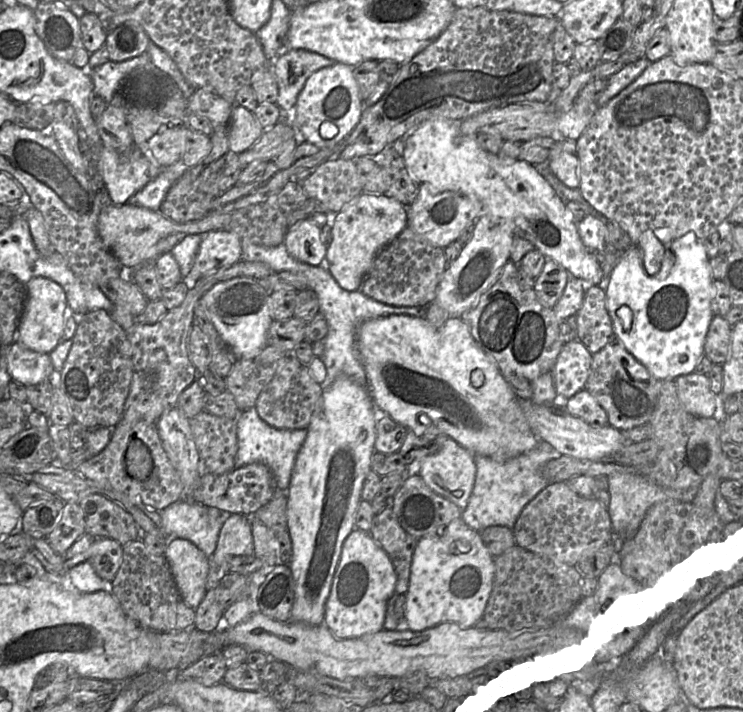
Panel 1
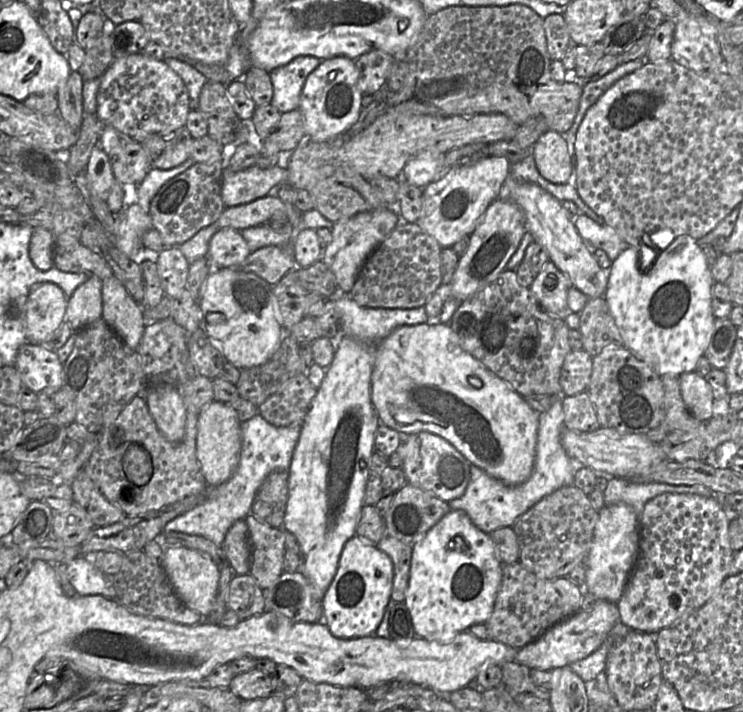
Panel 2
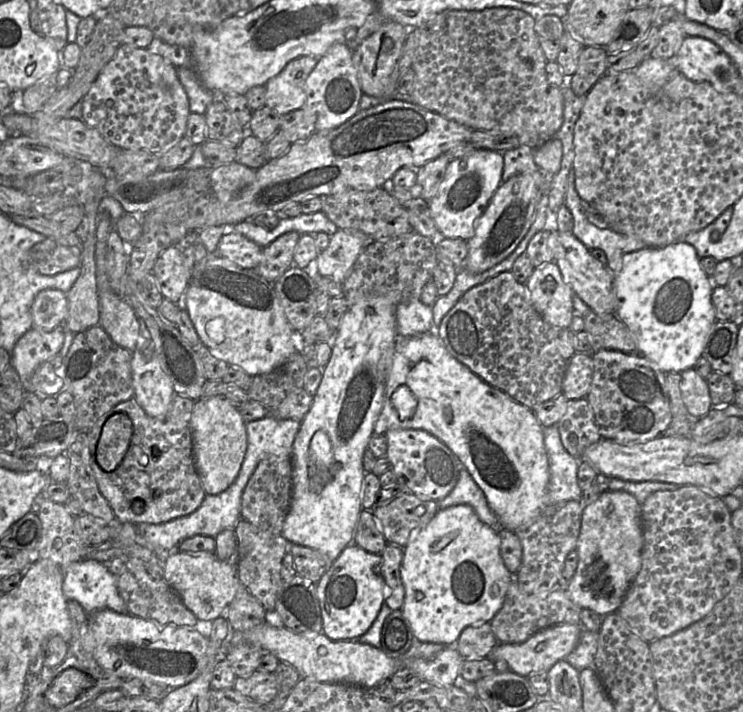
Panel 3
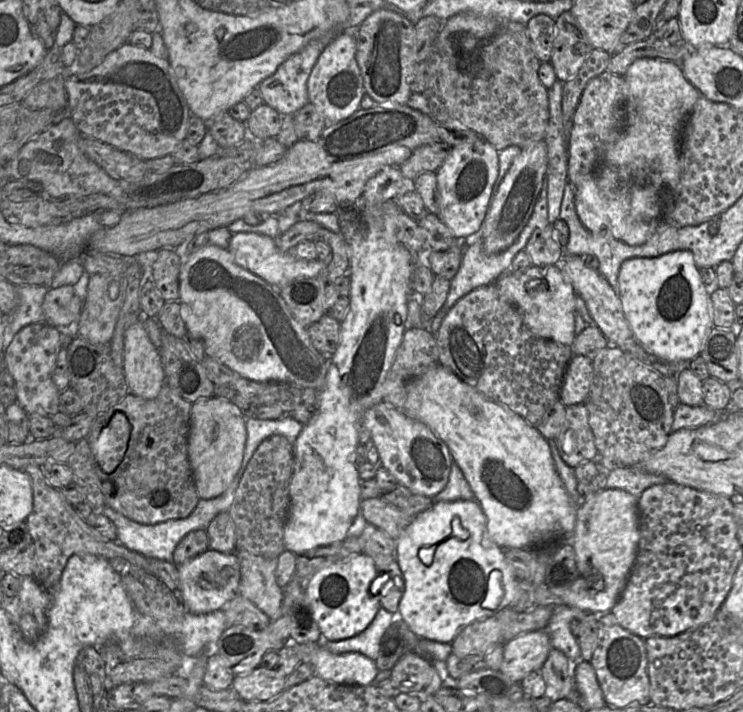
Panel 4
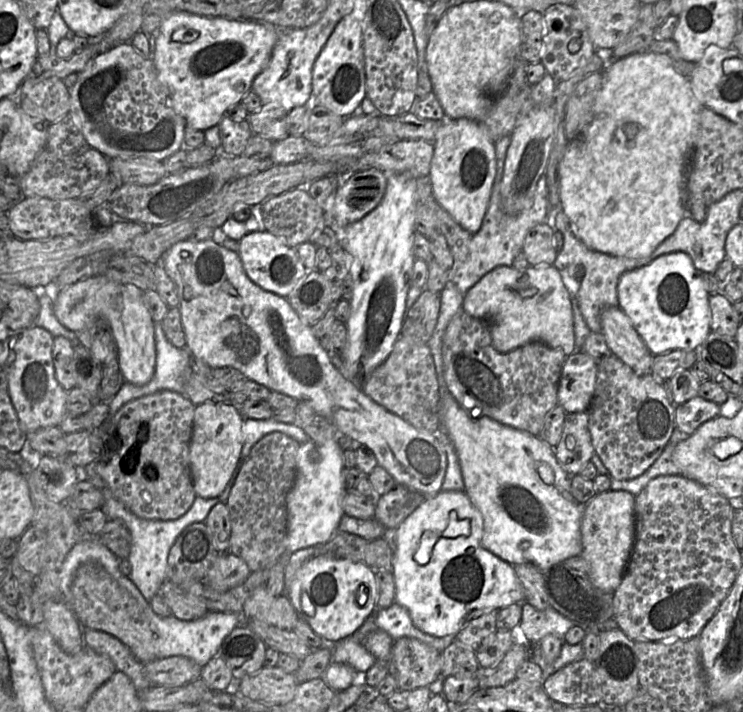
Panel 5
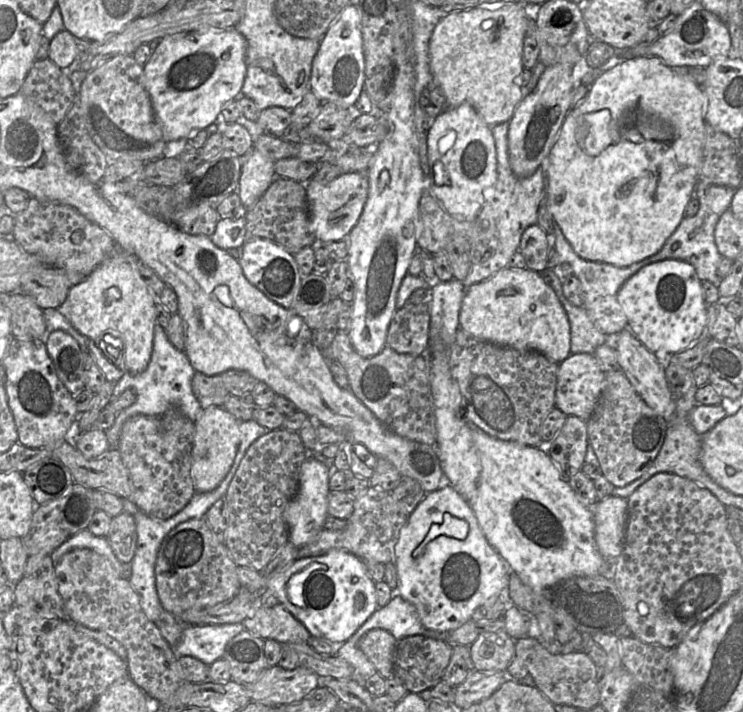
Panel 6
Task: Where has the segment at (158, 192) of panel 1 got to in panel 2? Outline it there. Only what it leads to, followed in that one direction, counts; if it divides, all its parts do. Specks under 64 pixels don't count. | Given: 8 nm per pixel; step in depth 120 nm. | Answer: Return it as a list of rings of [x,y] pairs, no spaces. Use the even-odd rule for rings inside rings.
[[[190,157],[177,167],[169,170],[151,168],[143,181],[137,185],[138,204],[148,209],[155,194],[171,179],[183,173],[196,162]]]

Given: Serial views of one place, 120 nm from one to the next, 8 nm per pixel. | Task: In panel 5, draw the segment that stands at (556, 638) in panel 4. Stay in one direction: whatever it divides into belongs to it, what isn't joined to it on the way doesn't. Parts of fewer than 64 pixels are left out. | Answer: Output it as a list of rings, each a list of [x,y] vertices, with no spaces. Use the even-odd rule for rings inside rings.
[[[523,602],[521,620],[511,630],[511,636],[514,643],[539,645],[544,636],[552,634],[565,643],[564,638],[567,631],[576,625],[577,623],[566,618],[552,607],[540,611]]]

